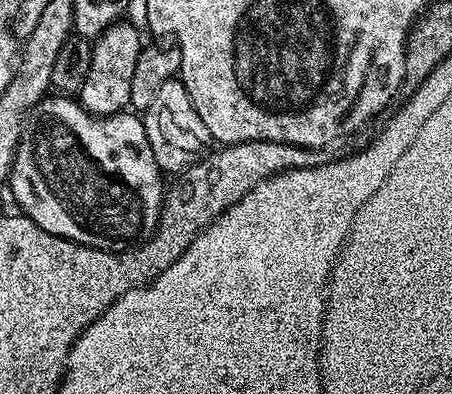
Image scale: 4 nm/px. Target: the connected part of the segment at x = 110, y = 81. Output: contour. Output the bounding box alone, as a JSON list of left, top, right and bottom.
[79,23,143,115]

